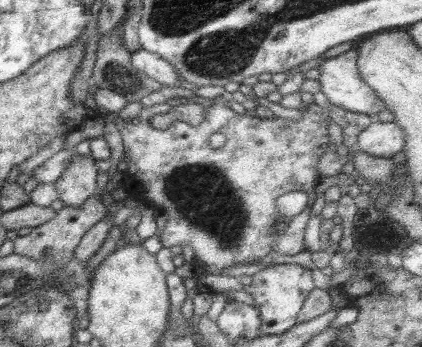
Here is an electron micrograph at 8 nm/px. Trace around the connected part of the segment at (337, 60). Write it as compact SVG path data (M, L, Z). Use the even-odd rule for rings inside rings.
M354 47L339 56L323 60L318 67L317 81L332 105L376 116L386 106L359 75L357 57L358 49Z

